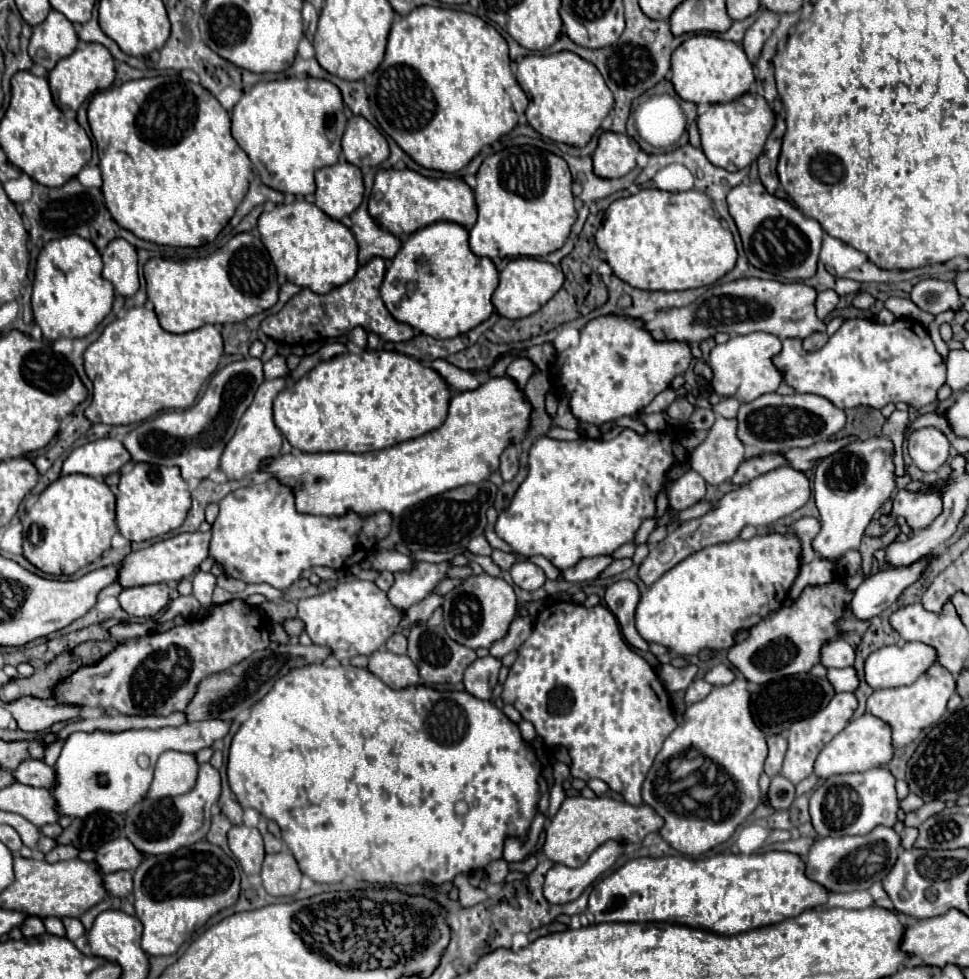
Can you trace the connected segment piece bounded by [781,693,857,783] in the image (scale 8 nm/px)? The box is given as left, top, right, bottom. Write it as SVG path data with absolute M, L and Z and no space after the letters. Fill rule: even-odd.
M837 693L829 705L825 709L821 709L819 713L815 713L813 717L809 719L801 719L801 721L795 721L789 729L789 747L787 747L787 755L785 755L785 761L783 761L783 775L791 781L791 783L799 783L803 781L805 777L809 777L813 773L813 763L819 755L819 751L837 735L843 731L843 727L847 725L847 721L851 719L853 711L857 709L857 699L853 693Z

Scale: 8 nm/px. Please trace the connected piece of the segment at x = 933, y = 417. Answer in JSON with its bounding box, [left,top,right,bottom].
[907,413,951,435]

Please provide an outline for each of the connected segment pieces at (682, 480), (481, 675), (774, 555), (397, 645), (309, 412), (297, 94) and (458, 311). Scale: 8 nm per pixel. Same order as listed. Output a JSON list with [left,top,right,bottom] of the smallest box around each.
[[669,469,705,511],[463,655,501,699],[635,533,801,655],[385,633,407,655],[275,351,451,453],[231,77,347,197],[381,221,499,339]]

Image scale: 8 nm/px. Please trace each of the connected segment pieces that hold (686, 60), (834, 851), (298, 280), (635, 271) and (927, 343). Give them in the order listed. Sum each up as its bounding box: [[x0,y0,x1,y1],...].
[[671,35,755,103],[805,827,899,893],[257,203,359,293],[595,187,737,291],[773,319,945,409]]

